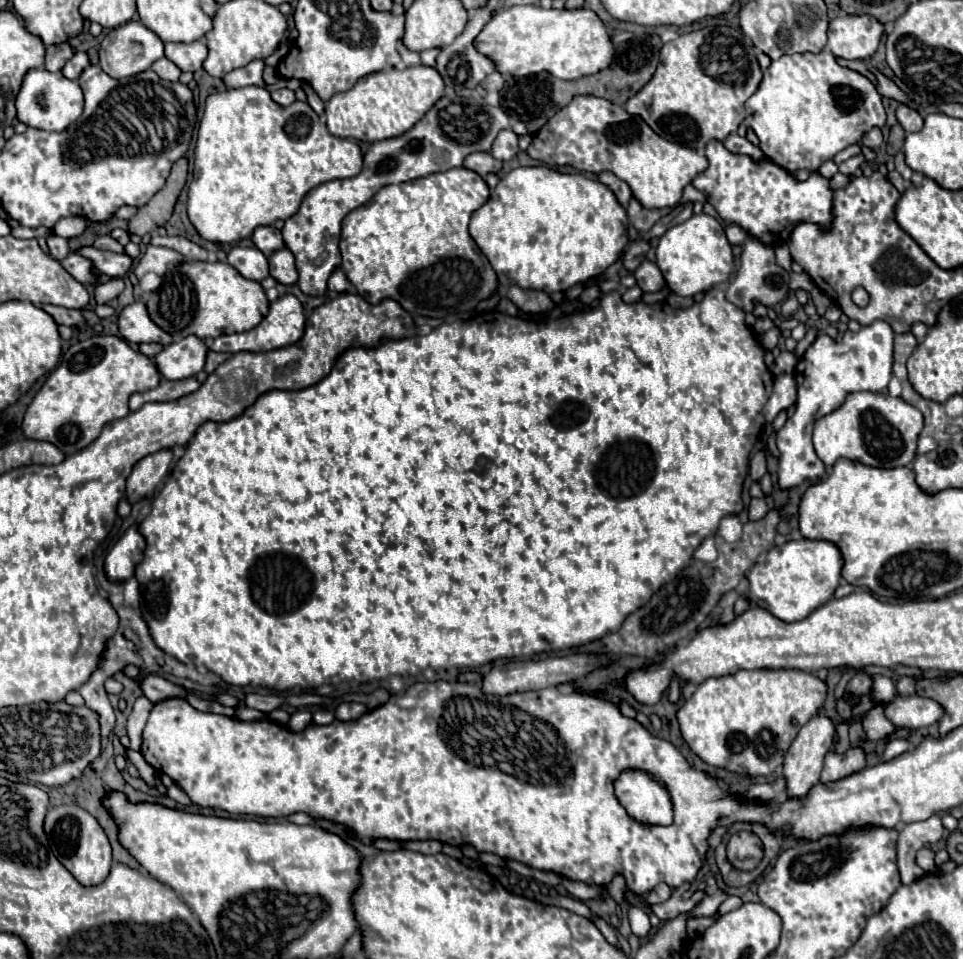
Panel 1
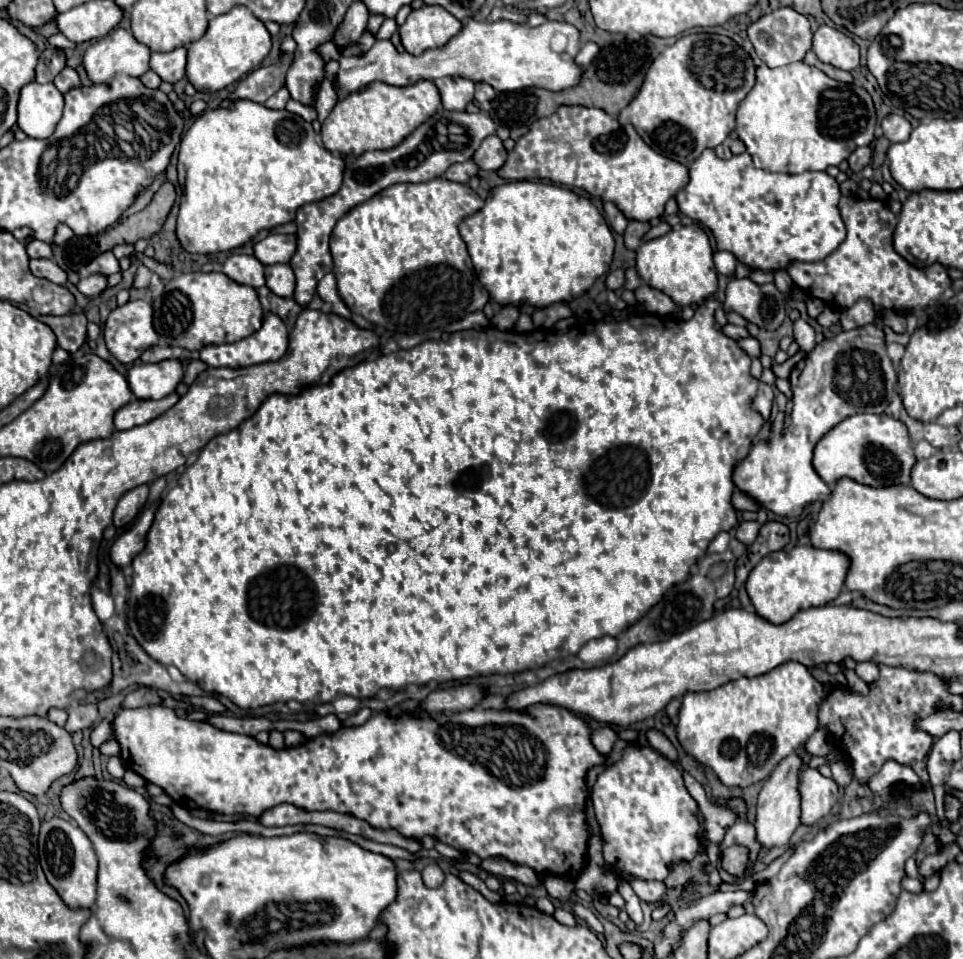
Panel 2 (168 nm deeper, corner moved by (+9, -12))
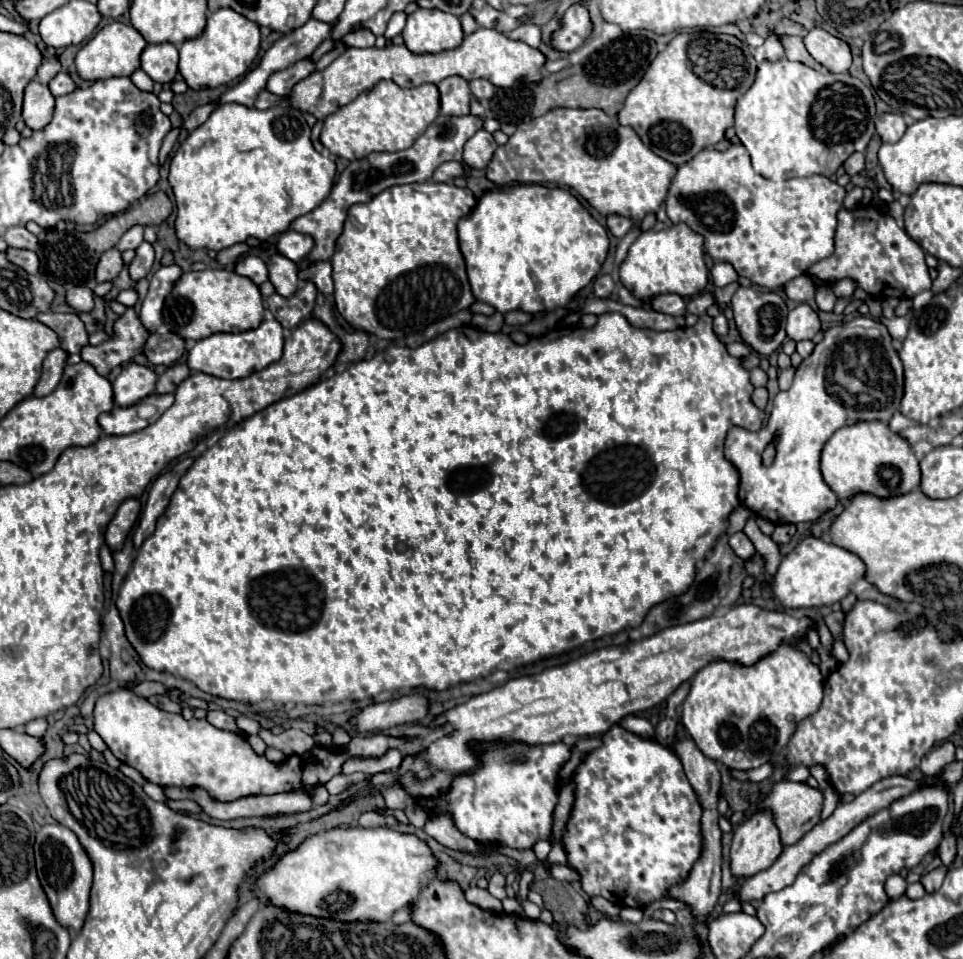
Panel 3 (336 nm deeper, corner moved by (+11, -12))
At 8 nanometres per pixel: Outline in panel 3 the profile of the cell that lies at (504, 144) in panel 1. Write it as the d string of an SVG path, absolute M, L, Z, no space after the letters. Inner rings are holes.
M480 129L474 137L468 139L468 143L464 145L464 155L466 155L466 165L472 169L486 169L486 165L490 163L492 155L496 153L498 143L494 141L492 133Z

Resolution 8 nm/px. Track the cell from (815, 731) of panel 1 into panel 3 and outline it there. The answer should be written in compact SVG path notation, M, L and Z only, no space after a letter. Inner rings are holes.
M754 811L752 817L742 821L734 831L730 849L732 873L752 877L768 869L780 857L782 849L784 845L780 843L780 831L772 811Z

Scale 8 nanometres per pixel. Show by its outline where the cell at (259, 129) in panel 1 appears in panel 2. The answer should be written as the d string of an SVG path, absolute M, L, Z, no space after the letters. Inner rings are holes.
M248 99L236 101L234 105L230 105L226 109L204 111L202 115L196 117L194 125L184 133L182 143L180 143L178 183L182 185L182 199L180 199L182 203L180 203L180 211L178 211L178 231L176 231L178 241L180 241L182 249L188 251L188 253L206 253L208 255L208 253L236 249L236 247L248 243L258 231L272 229L276 225L284 225L284 223L292 221L298 207L332 197L342 185L342 173L344 173L344 161L316 143L316 133L314 133L312 125L308 121L304 121L300 115L294 115L294 113L290 113L286 109L280 109L280 111L278 109L268 109L266 105L260 105L260 103L254 103L254 101L248 101Z

